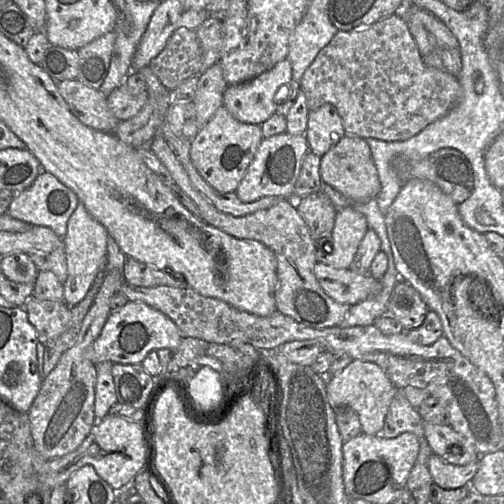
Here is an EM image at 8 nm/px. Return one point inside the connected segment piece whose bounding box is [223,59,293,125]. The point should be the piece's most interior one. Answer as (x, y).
(252, 101)

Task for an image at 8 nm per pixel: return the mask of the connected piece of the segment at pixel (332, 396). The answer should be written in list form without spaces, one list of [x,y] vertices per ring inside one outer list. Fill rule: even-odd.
[[[353,359],[340,373],[326,378],[326,392],[332,408],[349,405],[359,416],[362,433],[378,434],[397,390],[384,371],[373,362]]]

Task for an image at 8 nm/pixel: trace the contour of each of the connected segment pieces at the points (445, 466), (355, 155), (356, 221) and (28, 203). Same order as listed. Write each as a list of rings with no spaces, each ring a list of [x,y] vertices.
[[[436,454],[428,459],[428,470],[435,484],[443,489],[457,489],[470,485],[479,467],[479,460],[464,466],[453,465]]]
[[[345,135],[335,146],[321,156],[320,176],[322,182],[356,202],[376,199],[381,189],[370,147],[364,138],[357,135]]]
[[[354,207],[338,210],[331,235],[317,241],[317,262],[349,268],[368,229],[366,217]]]
[[[41,170],[33,183],[26,189],[16,192],[9,203],[10,216],[31,225],[46,226],[63,238],[67,232],[68,220],[79,203],[76,193],[60,182],[53,174]]]

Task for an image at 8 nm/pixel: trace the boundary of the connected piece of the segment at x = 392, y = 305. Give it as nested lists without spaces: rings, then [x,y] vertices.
[[[402,278],[395,284],[387,307],[387,313],[393,315],[405,330],[420,327],[430,311],[416,289]]]

